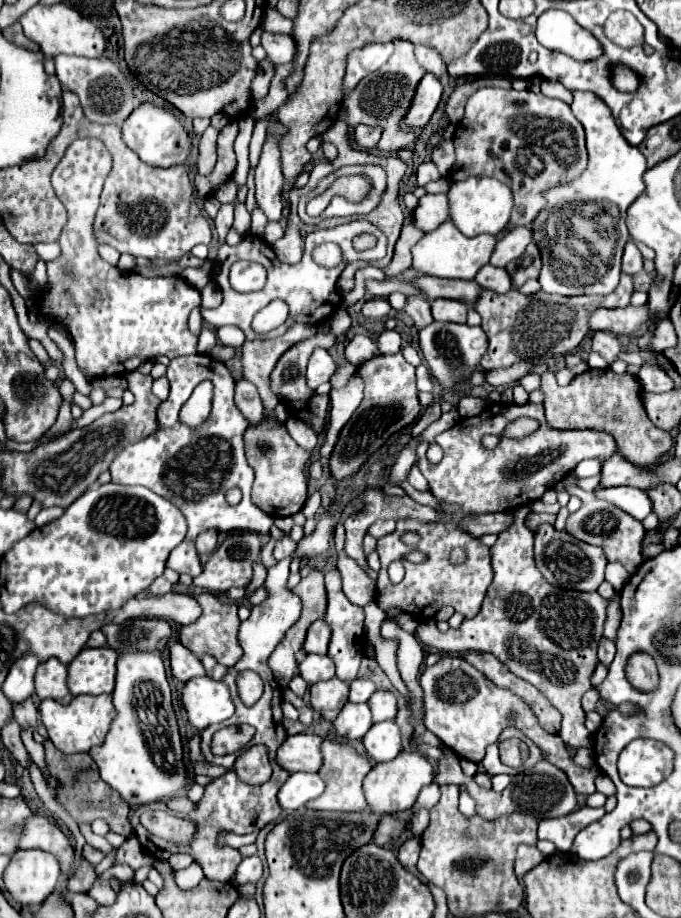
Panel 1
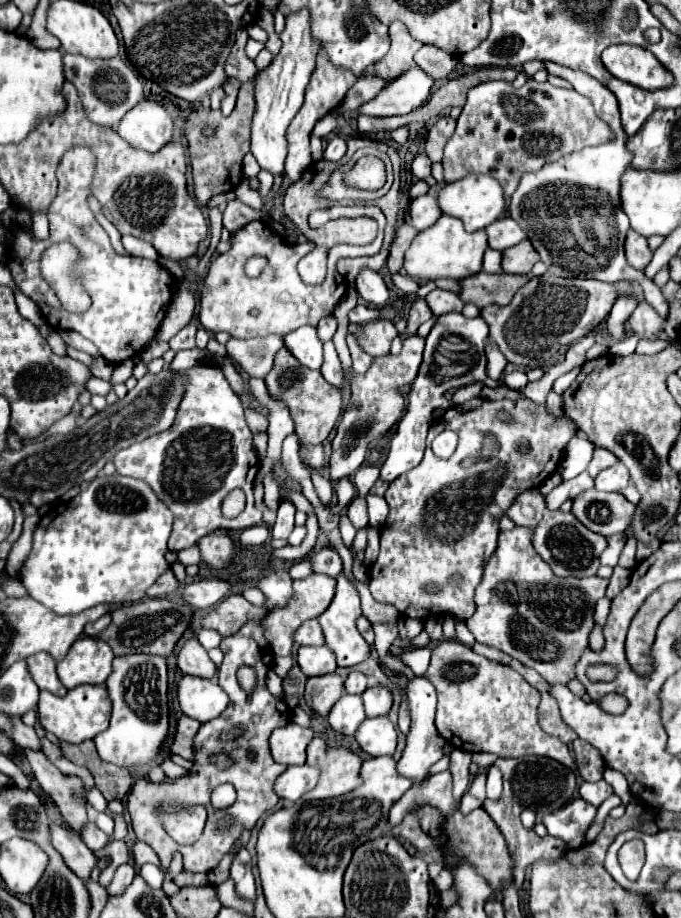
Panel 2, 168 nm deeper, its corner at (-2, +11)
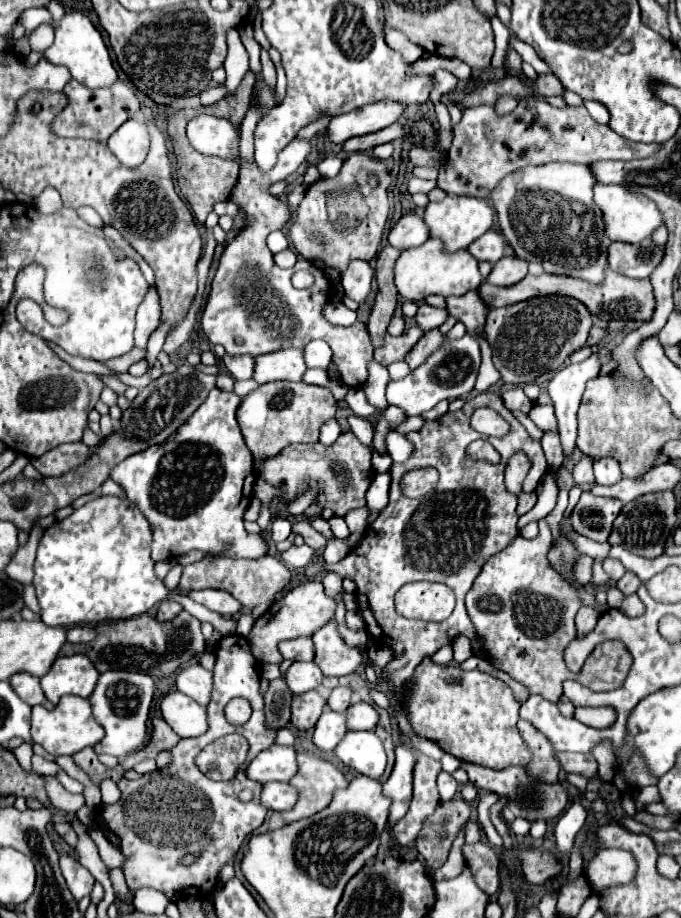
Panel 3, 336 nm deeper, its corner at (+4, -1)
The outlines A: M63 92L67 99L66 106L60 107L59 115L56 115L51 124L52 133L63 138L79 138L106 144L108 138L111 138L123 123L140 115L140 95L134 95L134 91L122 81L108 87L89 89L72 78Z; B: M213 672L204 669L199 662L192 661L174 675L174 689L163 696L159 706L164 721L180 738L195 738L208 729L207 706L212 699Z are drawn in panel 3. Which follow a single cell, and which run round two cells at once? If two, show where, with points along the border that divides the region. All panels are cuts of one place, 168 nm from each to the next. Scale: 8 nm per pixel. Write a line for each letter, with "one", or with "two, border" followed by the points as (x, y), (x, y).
A: one
B: two, border (174, 689), (176, 688), (187, 694), (206, 708)

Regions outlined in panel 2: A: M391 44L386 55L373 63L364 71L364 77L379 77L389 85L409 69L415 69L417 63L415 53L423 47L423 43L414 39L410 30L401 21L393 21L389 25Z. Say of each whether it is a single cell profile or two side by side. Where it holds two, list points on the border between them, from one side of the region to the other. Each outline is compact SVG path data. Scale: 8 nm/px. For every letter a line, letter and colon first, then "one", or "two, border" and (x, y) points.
A: one

